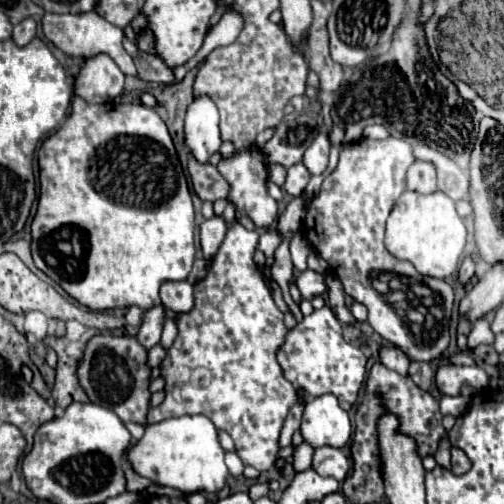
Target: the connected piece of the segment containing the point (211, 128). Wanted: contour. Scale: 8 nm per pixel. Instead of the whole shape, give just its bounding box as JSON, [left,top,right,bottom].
[185,94,223,162]

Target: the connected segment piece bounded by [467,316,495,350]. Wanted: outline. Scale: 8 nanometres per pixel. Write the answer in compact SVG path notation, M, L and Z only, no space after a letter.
M483 316L483 318L479 318L479 320L475 320L473 324L471 324L471 332L469 332L469 336L467 336L467 348L469 350L473 350L475 346L479 346L481 342L493 342L493 332L491 332L491 328L489 328L489 320Z

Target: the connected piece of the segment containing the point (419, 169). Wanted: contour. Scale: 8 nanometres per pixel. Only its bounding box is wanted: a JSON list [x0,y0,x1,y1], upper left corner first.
[407,160,439,194]

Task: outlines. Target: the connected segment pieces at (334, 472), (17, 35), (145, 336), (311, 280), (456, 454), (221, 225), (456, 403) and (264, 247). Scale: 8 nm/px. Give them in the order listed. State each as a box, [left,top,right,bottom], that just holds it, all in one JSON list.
[[313,448,353,482],[13,18,37,46],[139,306,165,350],[295,270,327,300],[451,448,471,474],[201,216,227,260],[441,396,469,416],[258,230,282,256]]

